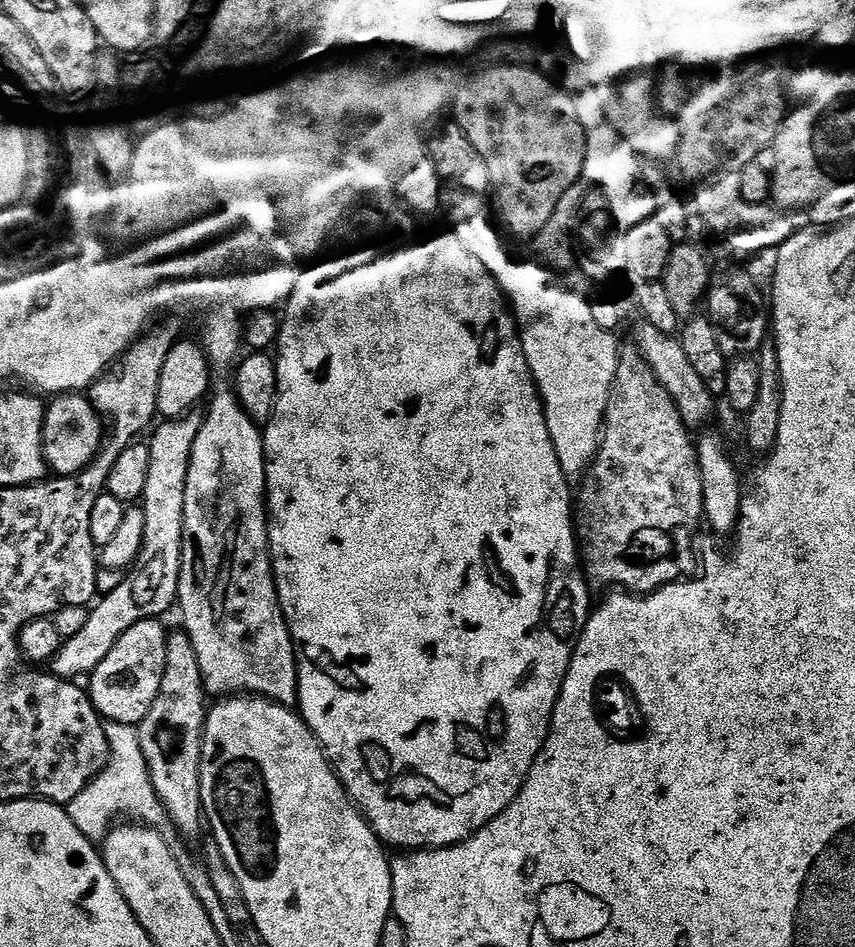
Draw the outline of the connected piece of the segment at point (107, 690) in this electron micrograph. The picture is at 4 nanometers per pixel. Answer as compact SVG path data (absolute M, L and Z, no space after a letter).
M155 619L130 626L130 630L114 642L114 650L110 650L110 654L106 654L106 658L102 658L102 662L91 672L92 704L107 723L139 726L142 718L150 714L150 706L154 706L154 698L158 698L158 690L162 690L162 678L166 674L169 629L160 624L163 623Z

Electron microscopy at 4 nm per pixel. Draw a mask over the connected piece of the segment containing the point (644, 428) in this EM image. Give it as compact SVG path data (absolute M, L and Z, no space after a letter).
M628 346L621 351L620 362L616 366L616 383L614 395L609 399L608 409L604 415L602 428L602 439L600 447L596 449L596 458L592 461L587 472L579 481L580 493L577 491L574 496L574 527L578 541L578 555L582 561L582 567L587 579L593 585L596 584L621 584L621 589L632 594L651 594L666 584L674 584L691 577L698 568L698 552L692 549L692 543L696 540L696 531L704 520L704 503L702 502L702 474L698 470L698 458L696 457L696 446L693 437L688 437L690 430L682 422L674 402L670 402L670 394L662 390L658 378L646 366L635 347Z

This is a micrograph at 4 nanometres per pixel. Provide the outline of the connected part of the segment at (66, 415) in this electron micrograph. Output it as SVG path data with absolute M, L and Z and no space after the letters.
M69 394L53 399L44 413L44 461L57 477L74 478L98 454L105 431L104 422L87 395Z

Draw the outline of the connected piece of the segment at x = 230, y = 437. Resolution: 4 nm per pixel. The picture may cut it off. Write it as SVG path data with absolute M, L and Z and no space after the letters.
M235 391L220 392L211 397L212 405L208 408L208 417L203 417L200 433L194 442L190 458L190 470L186 478L186 518L184 519L184 541L182 542L182 562L180 563L180 595L178 612L184 615L183 631L187 632L190 642L194 642L194 654L198 654L198 666L202 670L202 682L205 693L212 698L228 698L233 694L262 696L276 704L289 706L297 703L298 674L296 668L296 645L288 633L288 623L278 602L276 578L272 575L272 553L268 550L268 513L266 511L266 470L264 469L264 437L261 429L253 424L241 410L236 401Z

